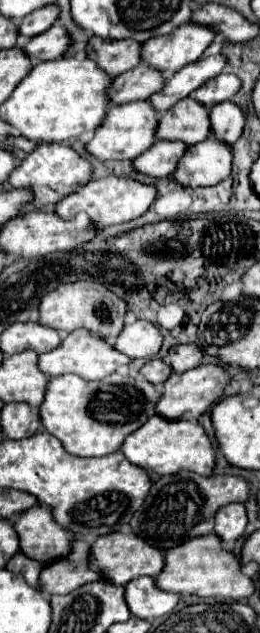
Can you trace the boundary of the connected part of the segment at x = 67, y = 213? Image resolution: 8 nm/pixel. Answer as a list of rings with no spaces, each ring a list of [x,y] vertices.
[[[106,177],[106,179],[92,179],[88,181],[80,191],[68,195],[66,199],[62,199],[56,205],[56,215],[64,221],[74,219],[80,211],[88,213],[90,223],[96,229],[102,227],[110,227],[110,225],[118,225],[118,223],[126,223],[132,221],[136,217],[140,217],[154,201],[156,197],[156,189],[150,185],[142,185],[138,181],[132,179],[124,179],[124,177]]]

